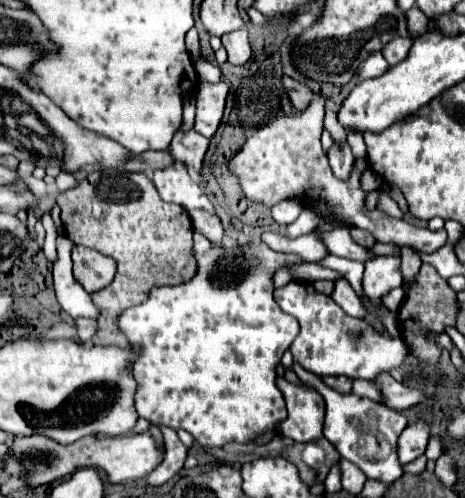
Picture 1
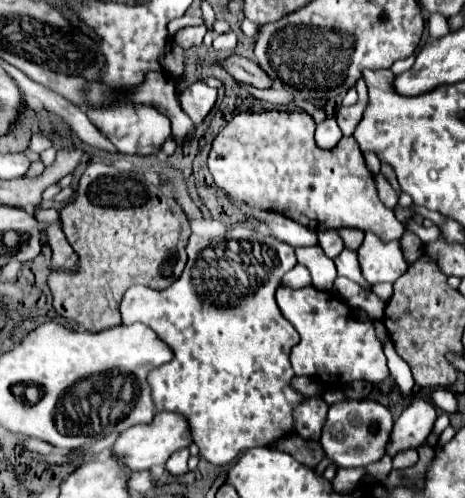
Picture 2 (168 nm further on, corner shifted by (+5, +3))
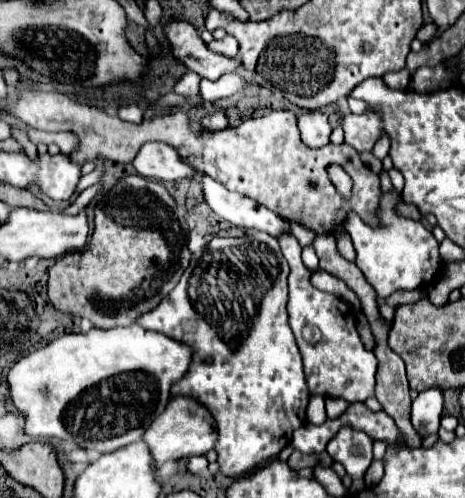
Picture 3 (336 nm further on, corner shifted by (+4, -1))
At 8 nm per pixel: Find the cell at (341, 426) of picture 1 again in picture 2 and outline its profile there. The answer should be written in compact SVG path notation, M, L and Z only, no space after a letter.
M342 400L330 406L324 428L322 428L322 448L326 456L342 468L366 468L378 462L386 454L386 446L394 425L392 412L380 402L362 400Z

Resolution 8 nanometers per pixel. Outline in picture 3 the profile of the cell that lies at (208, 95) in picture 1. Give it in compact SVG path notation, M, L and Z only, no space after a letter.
M185 72L177 84L175 84L175 92L181 94L181 96L187 96L191 100L193 106L201 104L201 98L199 98L199 82L201 82L201 76L195 74L195 72Z

